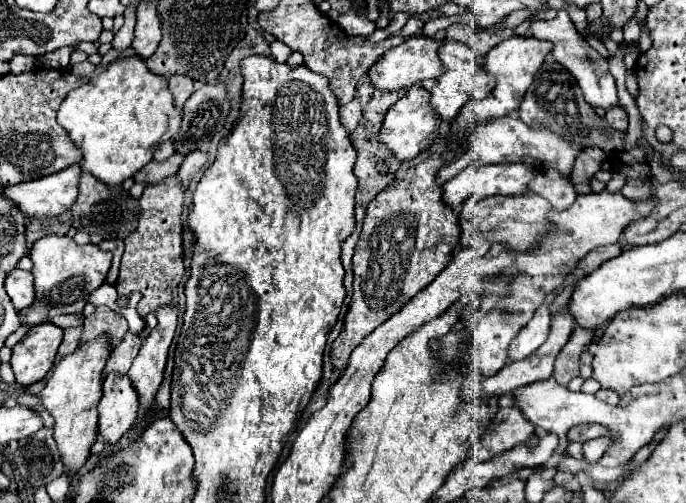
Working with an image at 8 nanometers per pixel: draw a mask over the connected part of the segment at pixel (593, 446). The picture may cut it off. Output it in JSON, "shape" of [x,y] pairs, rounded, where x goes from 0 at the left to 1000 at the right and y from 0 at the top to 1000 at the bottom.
{"shape":[[[886,863],[878,867],[878,871],[869,871],[869,875],[857,875],[857,879],[851,879],[851,887],[848,887],[848,903],[851,903],[854,918],[857,918],[857,922],[872,918],[872,915],[878,911],[880,895],[886,891],[886,879],[892,879],[892,871],[886,871]]]}

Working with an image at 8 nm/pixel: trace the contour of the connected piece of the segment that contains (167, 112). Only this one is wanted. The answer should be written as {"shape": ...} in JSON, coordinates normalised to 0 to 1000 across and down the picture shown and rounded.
{"shape":[[[190,111],[190,115],[172,115],[172,119],[166,119],[155,139],[143,143],[140,155],[131,155],[128,167],[122,167],[122,171],[105,179],[105,183],[93,195],[93,203],[87,207],[87,219],[85,219],[85,247],[99,262],[105,286],[120,302],[120,338],[131,342],[134,350],[140,350],[146,362],[152,362],[152,366],[157,366],[157,370],[172,370],[172,366],[178,366],[184,354],[192,354],[204,334],[210,334],[210,326],[216,326],[216,322],[222,318],[222,302],[227,298],[232,286],[259,268],[262,258],[262,223],[259,223],[259,219],[254,215],[254,207],[251,207],[251,187],[248,187],[248,179],[245,179],[245,159],[242,159],[242,155],[233,155],[233,151],[227,151],[227,147],[222,147],[207,115]]]}

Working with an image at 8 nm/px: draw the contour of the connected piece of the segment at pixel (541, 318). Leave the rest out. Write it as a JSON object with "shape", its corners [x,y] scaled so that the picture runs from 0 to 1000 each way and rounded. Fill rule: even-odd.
{"shape":[[[790,604],[781,624],[776,628],[776,640],[770,640],[746,676],[743,684],[743,716],[758,716],[773,708],[778,696],[784,696],[802,656],[802,616],[799,604]]]}

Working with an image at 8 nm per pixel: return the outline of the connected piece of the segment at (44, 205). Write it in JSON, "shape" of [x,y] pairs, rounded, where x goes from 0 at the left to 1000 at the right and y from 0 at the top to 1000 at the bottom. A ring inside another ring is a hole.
{"shape":[[[117,326],[87,346],[73,346],[70,354],[32,362],[23,370],[12,370],[6,390],[20,402],[20,410],[38,433],[55,429],[85,429],[96,421],[114,386],[114,354],[117,354]]]}

